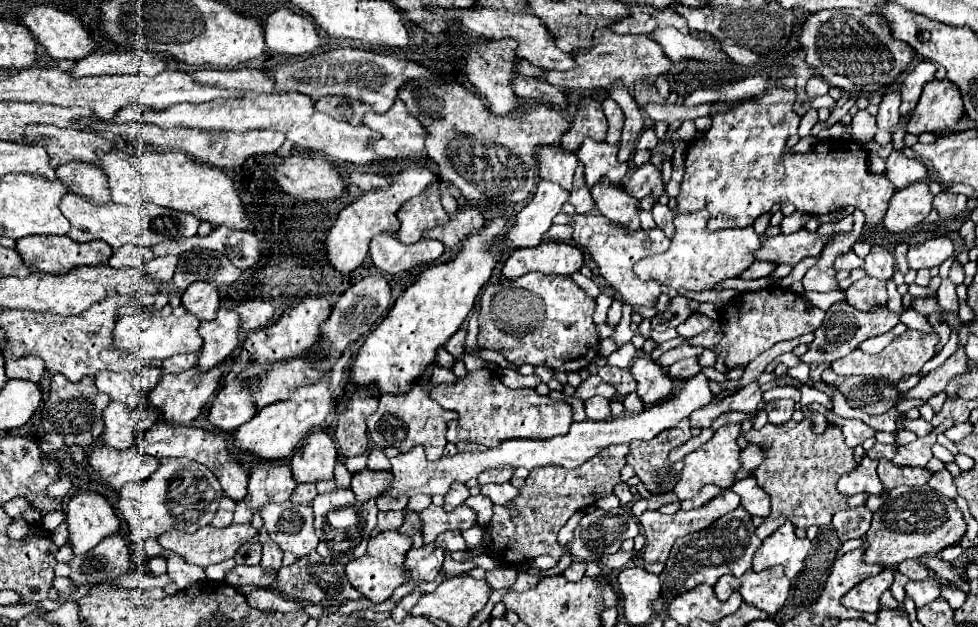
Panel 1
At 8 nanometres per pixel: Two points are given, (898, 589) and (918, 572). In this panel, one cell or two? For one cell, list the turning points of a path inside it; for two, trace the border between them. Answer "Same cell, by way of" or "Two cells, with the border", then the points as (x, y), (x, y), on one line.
Two cells, with the border (895, 570), (900, 572), (900, 574), (903, 574), (904, 576), (908, 576), (909, 581)

